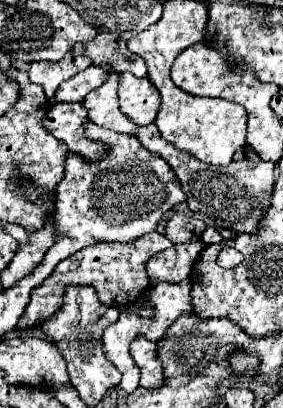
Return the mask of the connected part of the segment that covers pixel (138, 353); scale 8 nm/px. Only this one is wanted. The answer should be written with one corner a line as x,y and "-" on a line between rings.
138,336
130,344
130,354
132,354
136,366
140,368
140,386
142,388
160,388
166,382
162,362
160,362
156,350
158,350
156,342
146,340
144,336

